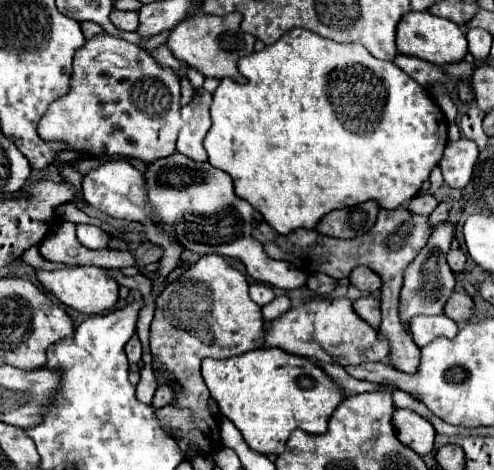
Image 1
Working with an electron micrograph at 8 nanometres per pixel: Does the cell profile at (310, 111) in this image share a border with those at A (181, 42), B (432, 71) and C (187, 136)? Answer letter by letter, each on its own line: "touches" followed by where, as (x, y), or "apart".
A: touches (238, 71)
B: touches (408, 74)
C: touches (209, 128)

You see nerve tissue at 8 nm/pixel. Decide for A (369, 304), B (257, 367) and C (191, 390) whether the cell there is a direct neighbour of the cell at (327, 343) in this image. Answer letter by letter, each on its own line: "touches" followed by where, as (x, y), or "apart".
A: touches (362, 318)
B: touches (290, 353)
C: touches (263, 335)

